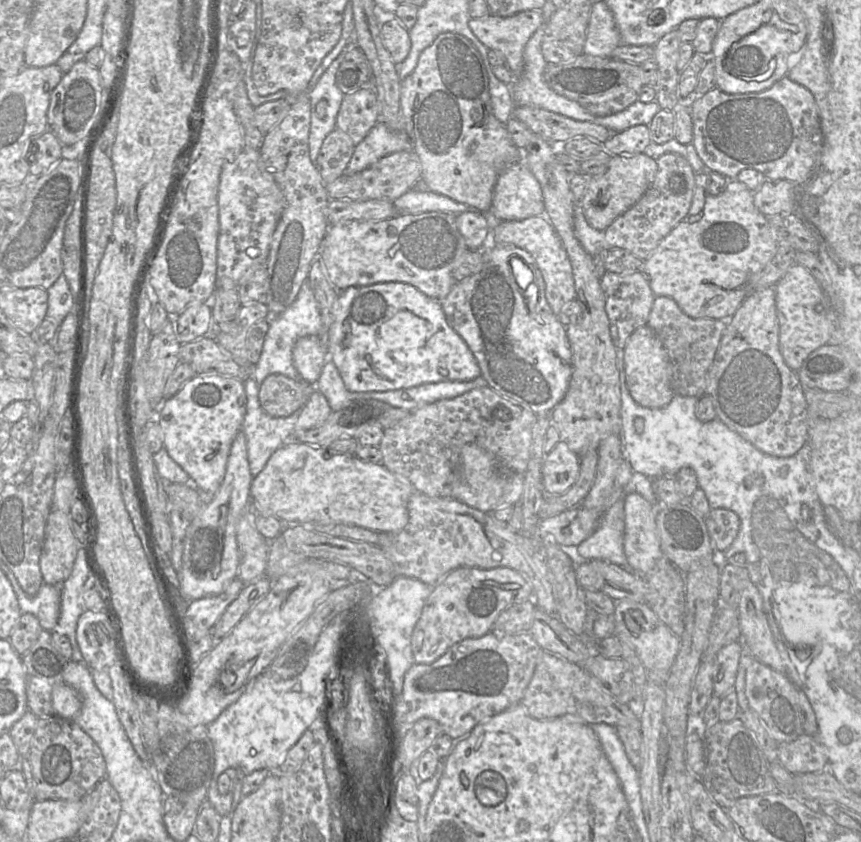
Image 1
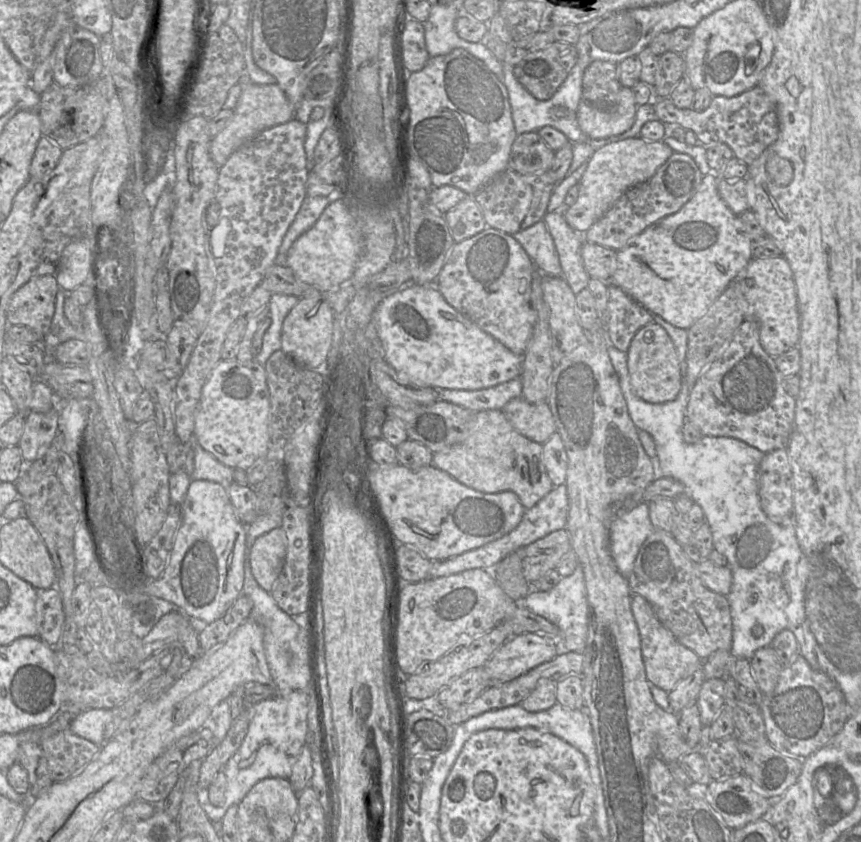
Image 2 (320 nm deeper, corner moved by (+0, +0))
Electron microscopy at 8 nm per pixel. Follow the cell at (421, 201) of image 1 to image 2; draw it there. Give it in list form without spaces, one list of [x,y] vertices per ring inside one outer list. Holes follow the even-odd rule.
[[[543,220],[512,235],[524,248],[543,275],[562,276],[554,240]]]

